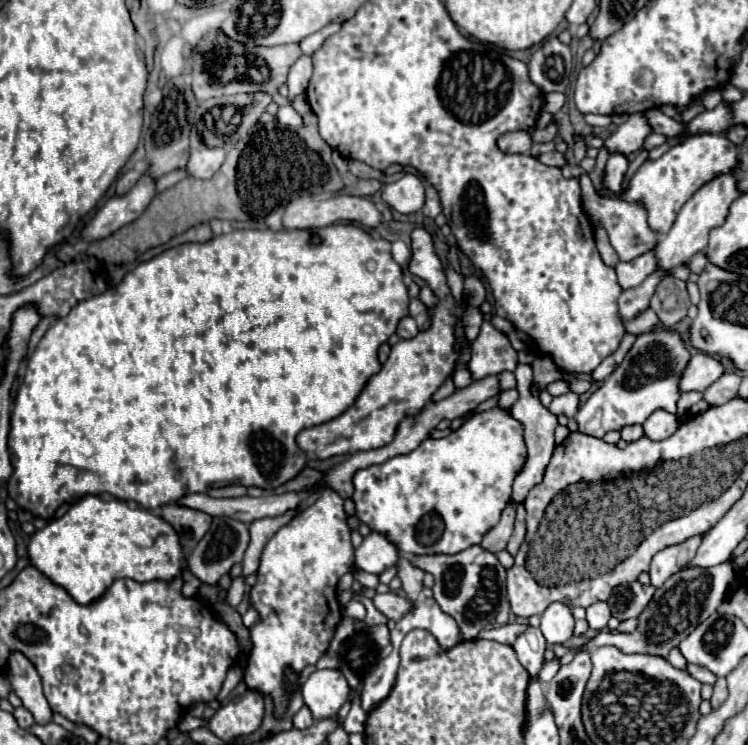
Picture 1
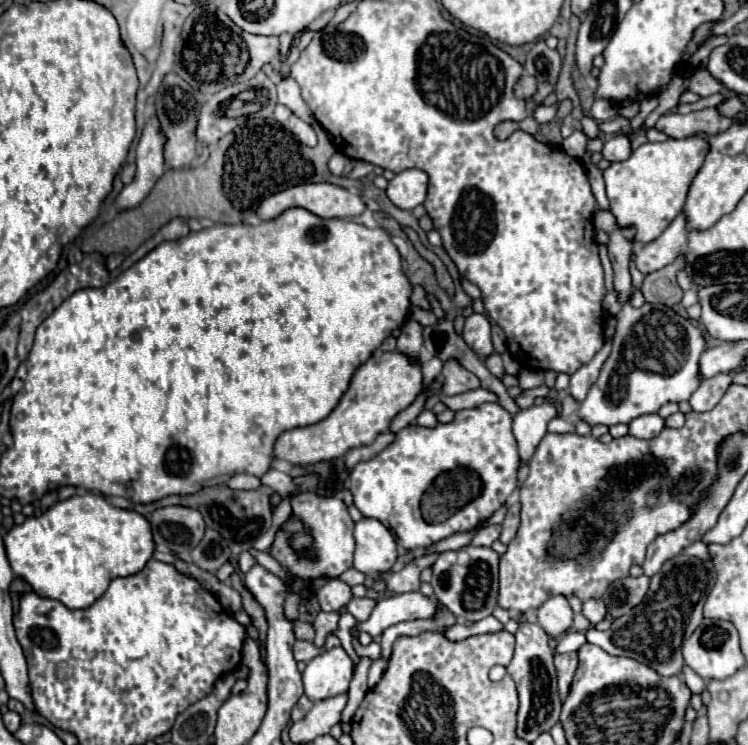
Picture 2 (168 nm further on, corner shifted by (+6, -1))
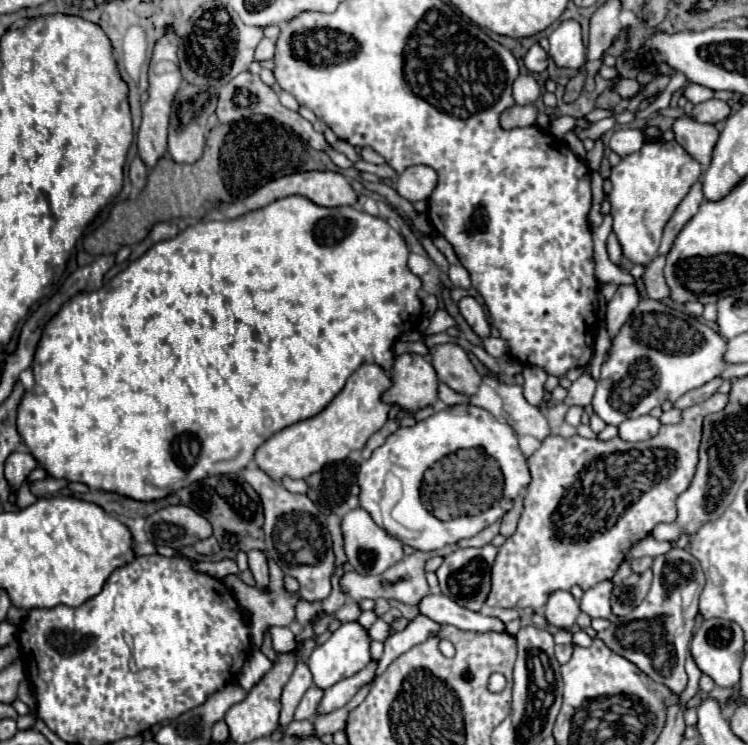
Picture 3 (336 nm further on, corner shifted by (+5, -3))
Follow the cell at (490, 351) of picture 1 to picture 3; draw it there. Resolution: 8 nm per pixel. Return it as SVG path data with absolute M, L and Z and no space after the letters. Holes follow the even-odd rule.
M466 296L458 302L458 308L460 308L460 314L464 316L464 320L470 324L470 328L480 336L480 338L486 338L490 336L490 324L484 316L484 310L482 306L472 298L472 296Z

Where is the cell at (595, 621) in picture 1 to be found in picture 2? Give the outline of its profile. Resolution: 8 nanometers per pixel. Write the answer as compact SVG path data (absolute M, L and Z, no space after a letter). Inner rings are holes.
M587 600L583 602L583 616L595 626L605 618L605 604L603 600Z

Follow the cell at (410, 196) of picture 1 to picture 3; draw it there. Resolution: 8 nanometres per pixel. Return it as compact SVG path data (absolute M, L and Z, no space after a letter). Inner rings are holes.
M420 164L420 166L410 166L400 174L400 178L396 182L396 190L406 200L418 202L418 200L428 200L428 196L436 188L436 184L438 184L436 170Z

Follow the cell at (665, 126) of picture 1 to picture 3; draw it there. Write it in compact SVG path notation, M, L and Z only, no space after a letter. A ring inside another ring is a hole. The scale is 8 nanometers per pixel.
M680 116L674 126L676 142L704 168L712 162L712 150L718 142L718 130L712 124L700 124L690 116Z

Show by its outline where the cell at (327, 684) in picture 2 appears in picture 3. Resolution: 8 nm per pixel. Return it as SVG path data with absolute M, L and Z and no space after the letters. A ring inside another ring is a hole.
M344 622L338 630L332 632L332 636L324 642L324 644L318 644L310 658L308 658L308 666L314 674L314 684L322 690L334 686L336 682L340 682L342 678L348 678L352 674L356 674L358 670L362 670L368 662L372 660L370 656L370 636L368 636L368 630L360 624L360 622Z

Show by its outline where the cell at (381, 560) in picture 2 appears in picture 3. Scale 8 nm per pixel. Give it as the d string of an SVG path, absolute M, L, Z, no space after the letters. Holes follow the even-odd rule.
M354 508L342 516L342 540L344 540L344 554L348 558L348 564L358 574L382 574L386 568L394 566L398 560L402 560L402 542L398 538L392 538L386 534L364 508Z

